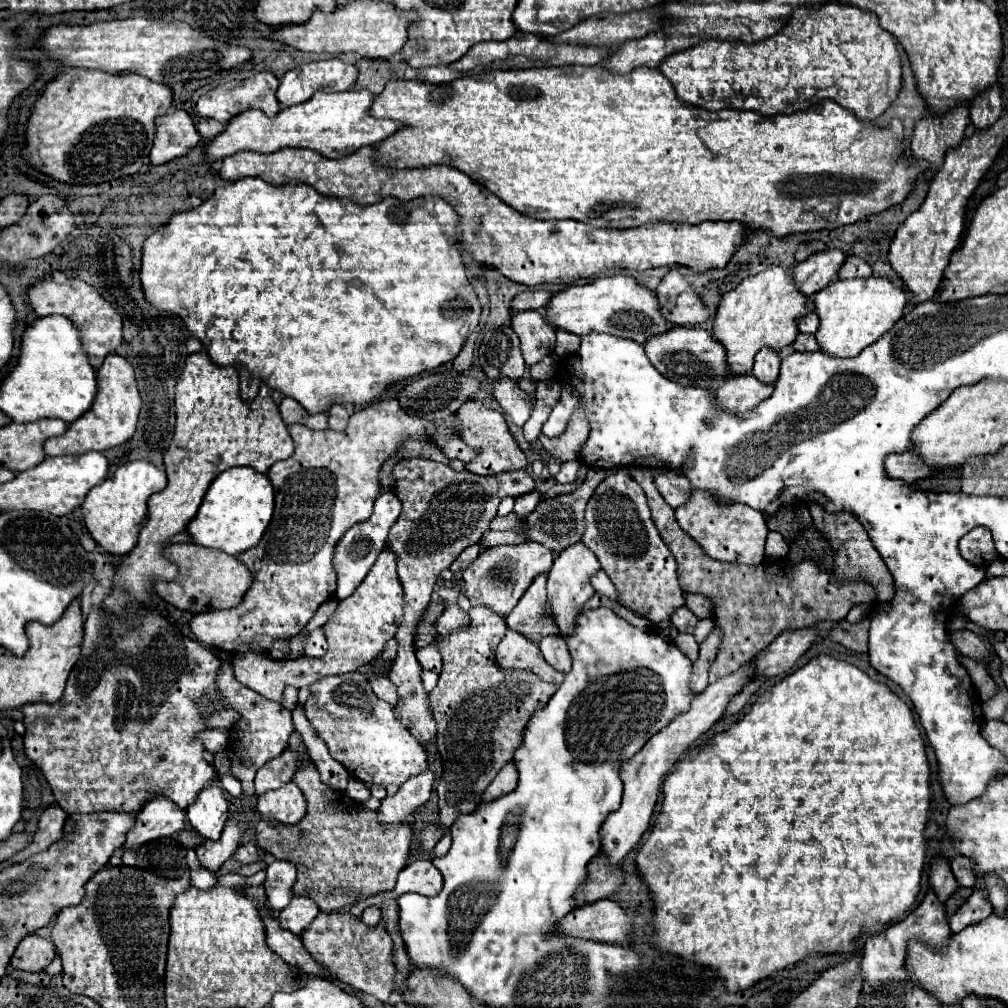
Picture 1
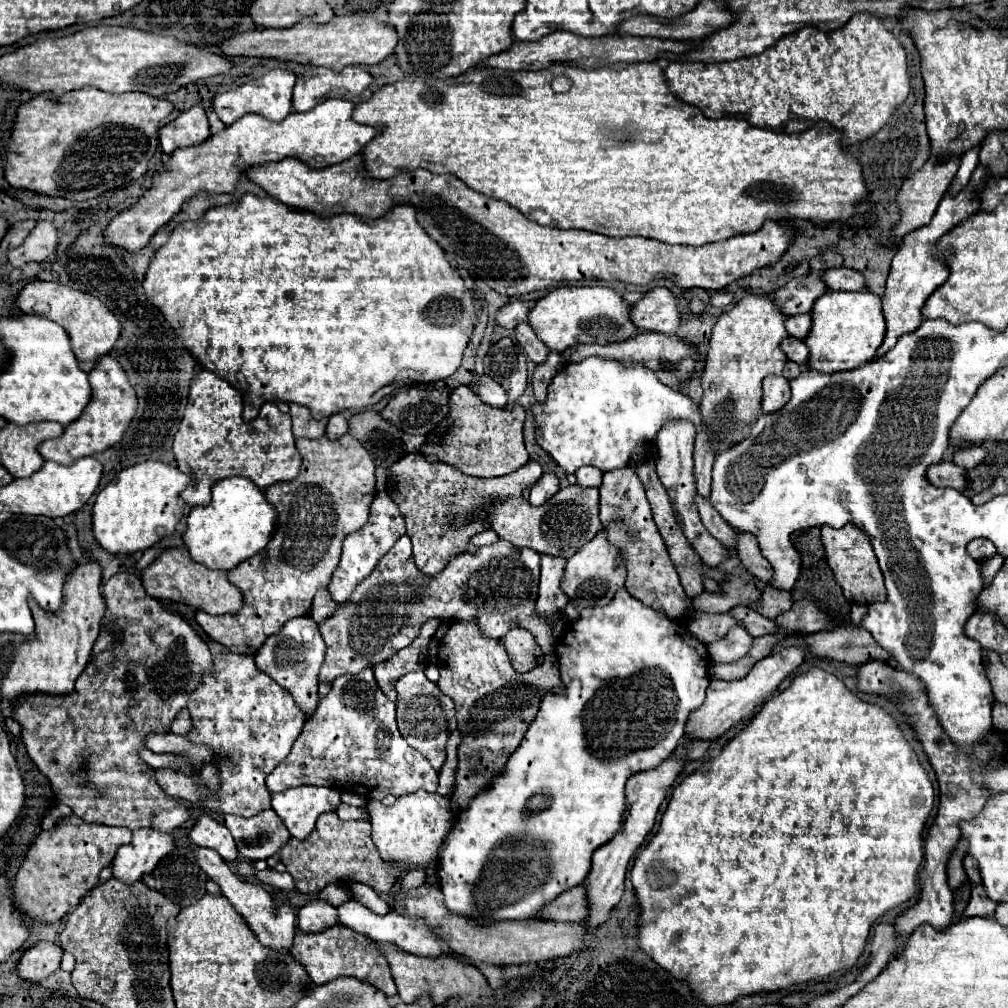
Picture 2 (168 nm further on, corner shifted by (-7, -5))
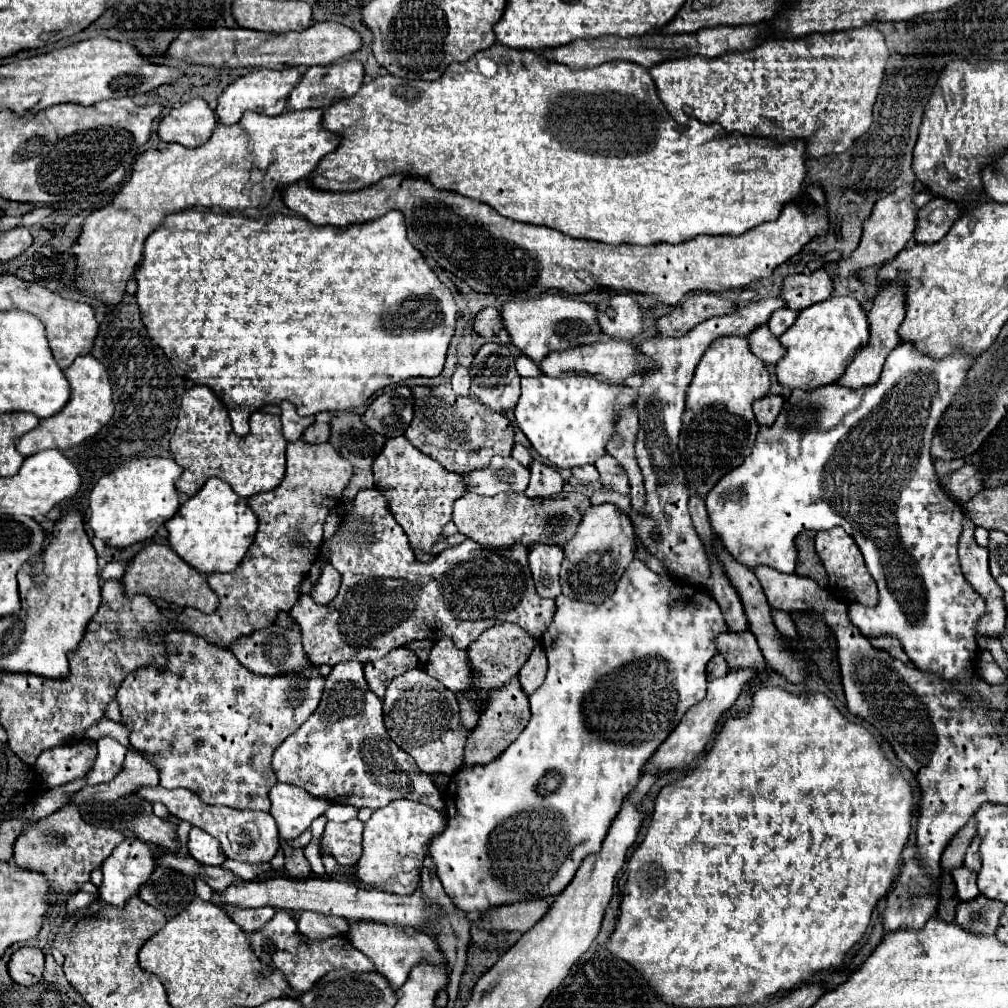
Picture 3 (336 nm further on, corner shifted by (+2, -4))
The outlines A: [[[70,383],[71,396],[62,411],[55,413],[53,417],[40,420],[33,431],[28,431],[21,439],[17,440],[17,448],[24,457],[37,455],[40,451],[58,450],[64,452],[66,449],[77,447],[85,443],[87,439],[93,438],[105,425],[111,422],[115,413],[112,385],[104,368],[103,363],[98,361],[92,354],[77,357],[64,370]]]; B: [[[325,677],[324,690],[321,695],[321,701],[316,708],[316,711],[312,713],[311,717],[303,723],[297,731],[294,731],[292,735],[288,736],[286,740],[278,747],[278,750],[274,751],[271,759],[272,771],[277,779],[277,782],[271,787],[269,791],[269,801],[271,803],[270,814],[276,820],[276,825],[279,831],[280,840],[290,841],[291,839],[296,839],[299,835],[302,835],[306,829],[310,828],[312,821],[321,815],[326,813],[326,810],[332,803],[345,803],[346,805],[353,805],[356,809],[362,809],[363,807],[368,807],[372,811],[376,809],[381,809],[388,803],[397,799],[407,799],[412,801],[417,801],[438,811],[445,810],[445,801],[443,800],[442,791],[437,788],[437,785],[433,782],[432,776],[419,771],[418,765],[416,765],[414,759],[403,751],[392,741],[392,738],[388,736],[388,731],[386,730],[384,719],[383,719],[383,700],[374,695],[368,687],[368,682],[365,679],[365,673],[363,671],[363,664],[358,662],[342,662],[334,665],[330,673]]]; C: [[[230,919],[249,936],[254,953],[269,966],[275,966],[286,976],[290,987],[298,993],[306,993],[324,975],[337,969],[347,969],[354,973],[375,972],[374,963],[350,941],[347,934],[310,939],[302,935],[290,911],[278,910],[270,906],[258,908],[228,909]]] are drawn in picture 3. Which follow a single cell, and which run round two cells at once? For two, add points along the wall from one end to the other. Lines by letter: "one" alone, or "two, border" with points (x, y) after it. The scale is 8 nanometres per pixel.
A: one
B: two, border (277, 782), (295, 784), (316, 796), (323, 796), (332, 802)
C: two, border (276, 911), (260, 930), (255, 930), (248, 935)

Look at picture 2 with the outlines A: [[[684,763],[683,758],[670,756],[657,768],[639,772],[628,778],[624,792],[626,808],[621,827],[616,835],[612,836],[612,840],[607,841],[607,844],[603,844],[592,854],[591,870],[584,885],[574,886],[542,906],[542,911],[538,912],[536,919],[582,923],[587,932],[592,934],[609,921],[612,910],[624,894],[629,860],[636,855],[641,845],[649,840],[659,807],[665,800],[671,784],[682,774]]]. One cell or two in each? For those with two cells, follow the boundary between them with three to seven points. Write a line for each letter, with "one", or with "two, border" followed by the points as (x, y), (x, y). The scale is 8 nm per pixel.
A: two, border (584, 885), (587, 913), (582, 922)

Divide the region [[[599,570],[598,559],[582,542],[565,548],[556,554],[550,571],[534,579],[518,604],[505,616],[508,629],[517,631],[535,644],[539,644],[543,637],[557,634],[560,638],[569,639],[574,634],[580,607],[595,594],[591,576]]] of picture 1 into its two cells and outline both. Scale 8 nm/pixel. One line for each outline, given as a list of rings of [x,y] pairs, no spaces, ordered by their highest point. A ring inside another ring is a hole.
[[[582,542],[570,545],[556,554],[554,564],[547,573],[547,599],[560,638],[569,639],[574,634],[576,618],[581,613],[580,607],[595,594],[595,588],[591,584],[591,576],[599,570],[598,559]]]
[[[547,574],[539,575],[505,616],[509,630],[517,631],[532,643],[559,634],[547,599]]]

